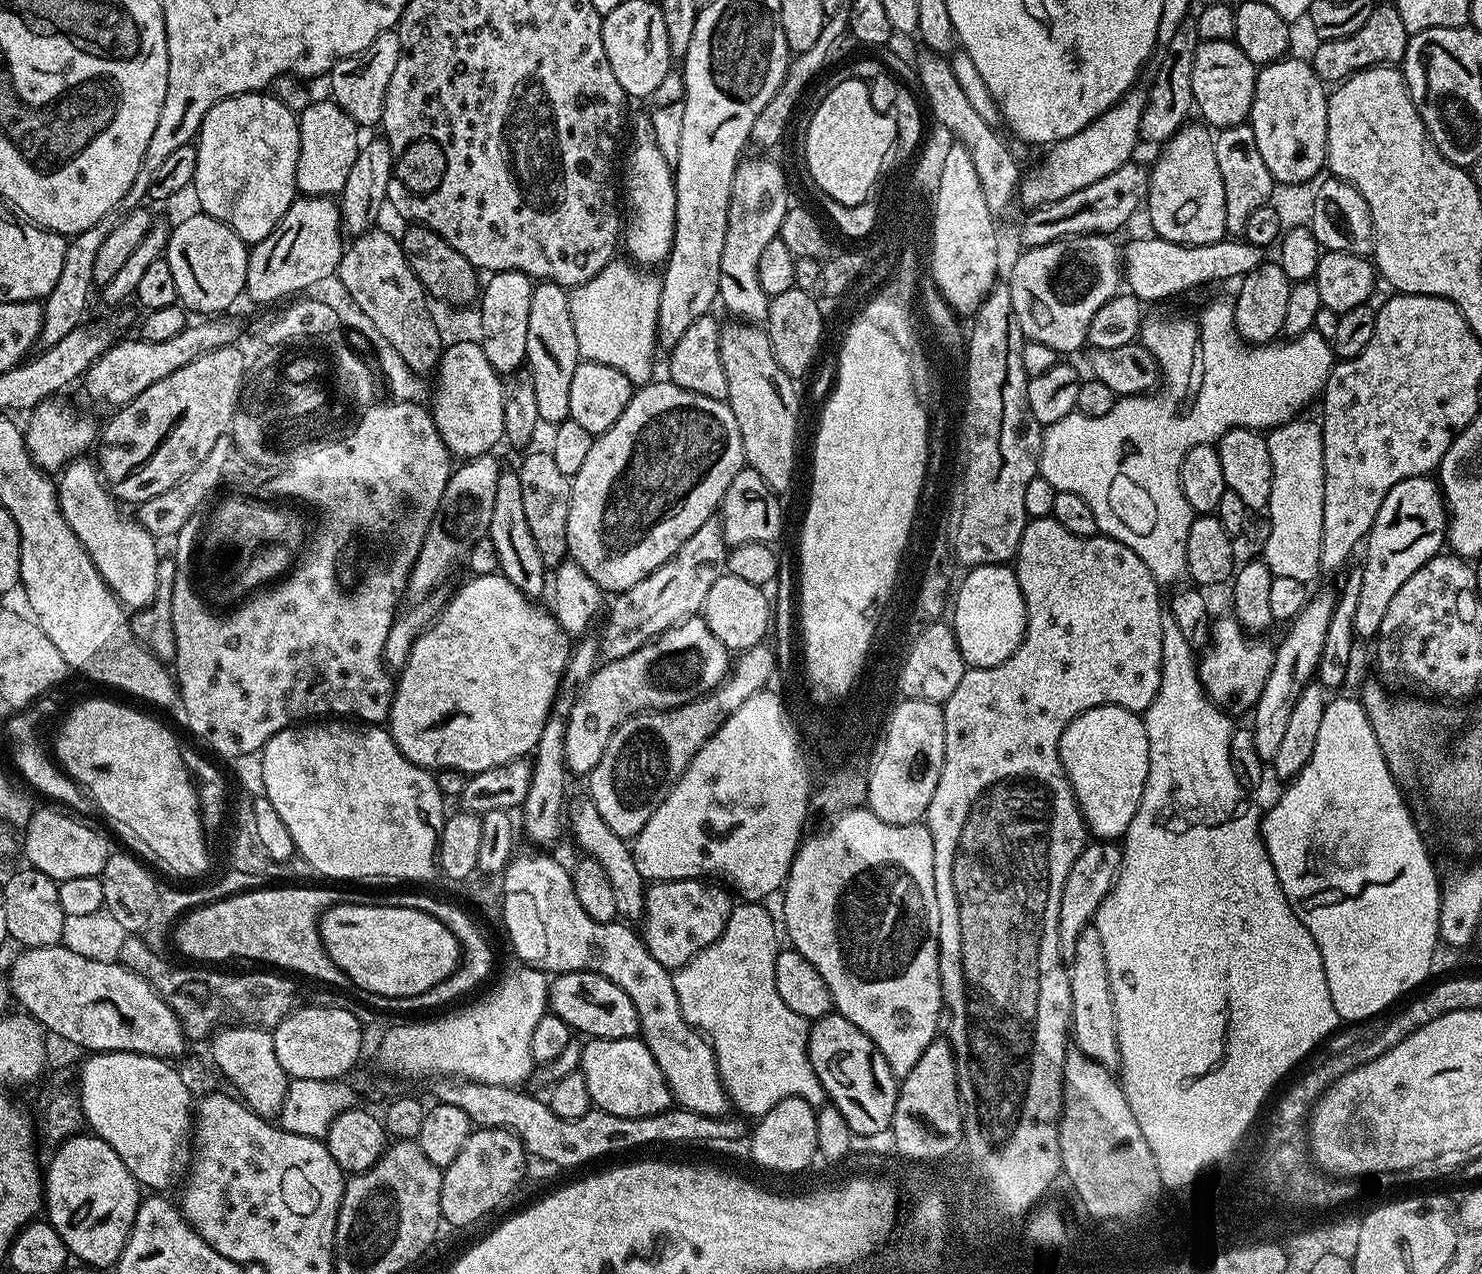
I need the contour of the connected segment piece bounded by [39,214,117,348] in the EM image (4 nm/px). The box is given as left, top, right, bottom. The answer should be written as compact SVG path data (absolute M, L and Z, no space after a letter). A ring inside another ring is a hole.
M109 214L99 220L90 230L82 230L77 236L71 237L66 246L66 258L62 262L62 274L58 282L54 282L54 290L43 301L44 321L40 331L39 343L44 348L54 346L70 334L70 330L81 327L85 319L84 311L88 308L88 295L94 291L92 279L94 278L94 261L98 258L98 250L108 243L108 236L116 231L117 217ZM81 319L81 320L80 320Z

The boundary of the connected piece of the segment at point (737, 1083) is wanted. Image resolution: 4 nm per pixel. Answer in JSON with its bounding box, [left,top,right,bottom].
[672,902,826,1118]

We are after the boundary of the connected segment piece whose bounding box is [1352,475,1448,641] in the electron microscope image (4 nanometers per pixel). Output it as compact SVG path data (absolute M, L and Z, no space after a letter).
M1431 475L1406 478L1382 498L1382 506L1378 506L1378 514L1366 537L1368 549L1362 561L1362 594L1358 594L1358 610L1352 623L1361 641L1371 641L1379 634L1382 618L1386 618L1394 594L1398 594L1402 582L1406 582L1414 570L1445 547L1447 531L1448 509L1444 493Z

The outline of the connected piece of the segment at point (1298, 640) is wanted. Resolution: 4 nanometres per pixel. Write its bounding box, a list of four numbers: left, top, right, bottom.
[1250,592,1337,762]

